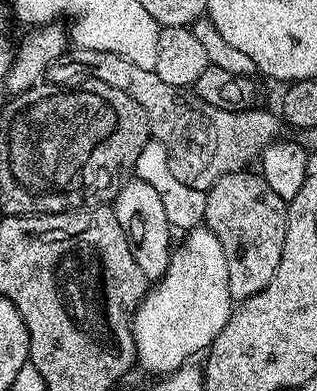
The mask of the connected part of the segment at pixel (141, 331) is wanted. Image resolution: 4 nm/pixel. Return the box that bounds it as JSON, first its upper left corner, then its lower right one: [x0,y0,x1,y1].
[132,226,234,374]

